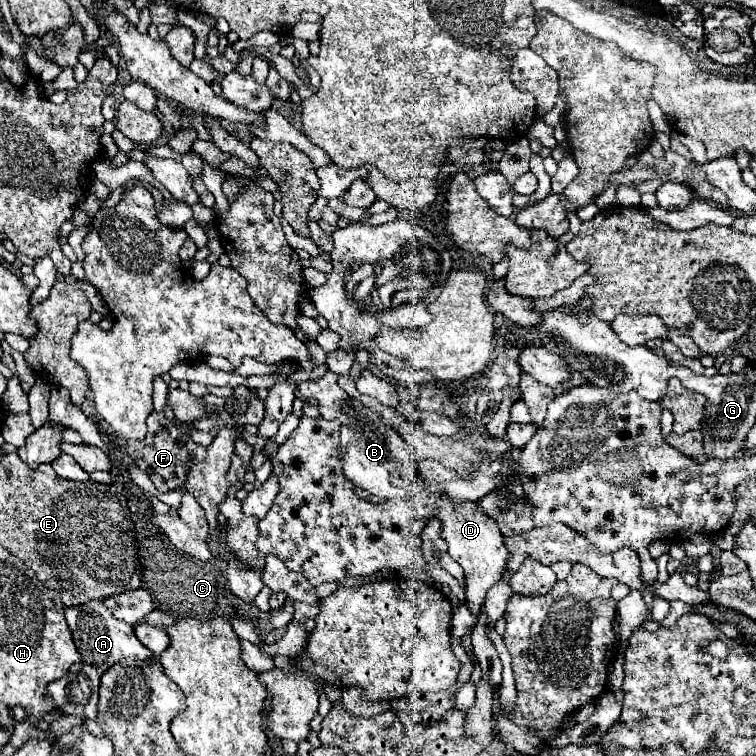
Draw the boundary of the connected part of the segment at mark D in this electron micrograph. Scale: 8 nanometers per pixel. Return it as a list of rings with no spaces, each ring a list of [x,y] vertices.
[[[440,492],[438,520],[442,522],[440,534],[448,542],[448,554],[452,556],[452,560],[456,560],[462,566],[464,576],[466,576],[466,604],[468,604],[470,612],[476,614],[484,606],[484,596],[486,596],[488,588],[492,588],[492,584],[502,580],[504,564],[508,564],[510,552],[504,546],[504,538],[500,534],[496,520],[488,518],[480,510],[478,502],[470,502],[470,500],[452,502],[452,498],[448,498],[448,496],[444,496],[444,492]]]

